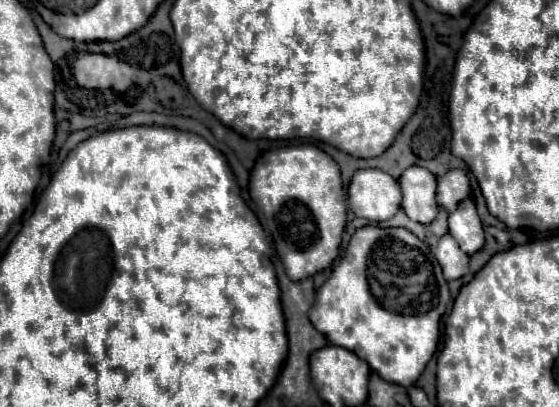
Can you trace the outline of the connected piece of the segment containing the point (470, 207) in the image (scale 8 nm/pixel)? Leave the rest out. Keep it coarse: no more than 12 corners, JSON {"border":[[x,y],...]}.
{"border":[[472,199],[448,215],[450,235],[468,255],[484,245]]}

